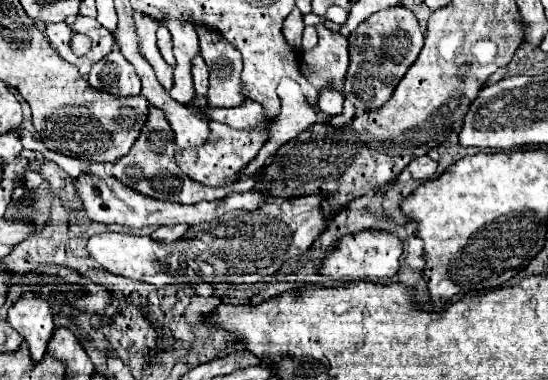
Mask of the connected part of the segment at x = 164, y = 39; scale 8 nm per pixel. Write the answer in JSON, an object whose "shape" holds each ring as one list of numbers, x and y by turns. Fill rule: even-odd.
{"shape":[[159,22,159,30,157,30,157,46,159,46,159,52,161,52,161,56,165,58,165,62,175,64,175,58,173,58,173,52,171,52,171,34,169,34,169,30,165,28,163,22]]}

